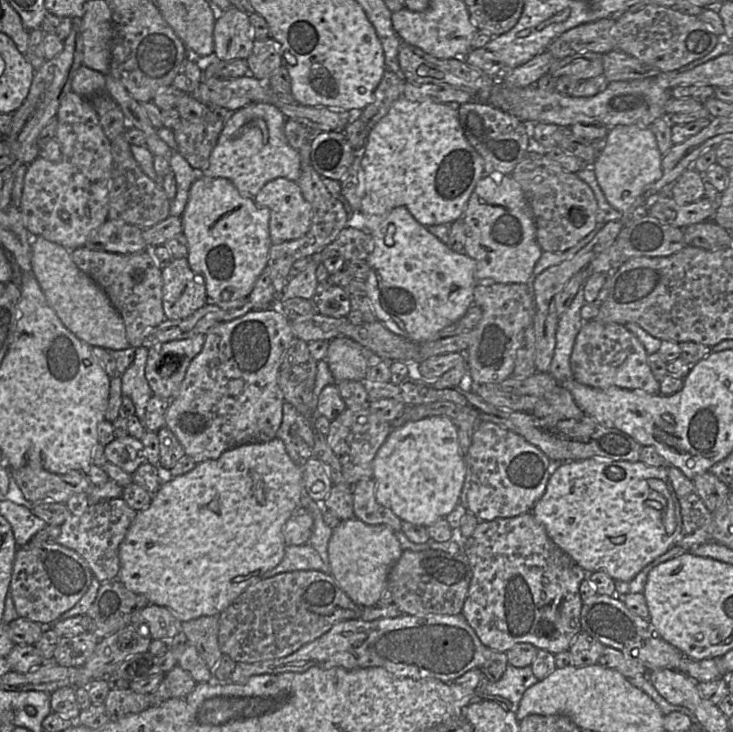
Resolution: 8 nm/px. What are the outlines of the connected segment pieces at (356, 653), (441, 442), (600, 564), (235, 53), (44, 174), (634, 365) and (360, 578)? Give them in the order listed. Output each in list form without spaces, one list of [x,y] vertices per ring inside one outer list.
[[[461,613],[424,616],[401,614],[395,618],[372,621],[348,619],[335,623],[328,632],[288,656],[254,663],[236,663],[229,682],[242,683],[261,674],[304,672],[311,667],[341,667],[347,670],[380,667],[400,678],[453,682],[474,668],[480,669],[485,661],[486,650],[488,648]]]
[[[431,416],[417,421],[408,421],[399,428],[393,428],[384,443],[379,448],[373,461],[372,479],[375,481],[376,501],[380,505],[389,508],[399,519],[401,519],[401,521],[409,522],[415,525],[429,527],[436,523],[439,519],[445,518],[460,502],[460,495],[466,475],[465,456],[461,452],[458,437],[457,426],[447,416]]]
[[[588,458],[583,460],[557,463],[549,477],[543,496],[535,503],[531,513],[535,519],[544,526],[549,538],[562,551],[570,556],[576,562],[576,564],[584,569],[588,575],[593,572],[604,571],[613,580],[626,582],[632,580],[645,566],[654,561],[660,555],[667,552],[671,547],[678,544],[678,537],[682,528],[680,507],[669,481],[667,467],[652,467],[646,465],[642,461],[629,462],[611,460],[608,458]]]
[[[231,7],[226,11],[215,11],[215,25],[213,31],[214,53],[213,57],[222,61],[247,59],[252,52],[255,37],[249,19],[249,13]]]
[[[74,91],[67,93],[61,100],[56,117],[56,139],[60,144],[62,158],[59,162],[52,162],[39,155],[28,165],[19,209],[30,235],[43,236],[72,251],[84,246],[90,236],[108,219],[112,147],[91,102]]]
[[[593,319],[584,321],[576,337],[570,366],[573,378],[583,385],[600,389],[617,386],[657,395],[660,394],[660,384],[648,365],[647,356],[644,346],[624,325],[603,323]]]
[[[353,517],[341,521],[328,543],[331,575],[339,588],[361,607],[374,606],[387,587],[390,570],[403,550],[395,532],[387,525],[368,525]]]

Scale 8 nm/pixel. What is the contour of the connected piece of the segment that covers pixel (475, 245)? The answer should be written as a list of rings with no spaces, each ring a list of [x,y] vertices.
[[[493,172],[481,178],[465,207],[463,252],[475,260],[477,282],[531,283],[534,267],[542,249],[536,239],[536,227],[530,205],[521,187],[511,175]]]

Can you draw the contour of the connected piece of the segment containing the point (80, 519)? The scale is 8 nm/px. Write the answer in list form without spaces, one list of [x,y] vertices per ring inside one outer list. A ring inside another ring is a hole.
[[[122,497],[100,501],[89,505],[82,514],[67,518],[55,542],[78,553],[101,583],[115,580],[120,570],[119,546],[136,515],[137,511]]]

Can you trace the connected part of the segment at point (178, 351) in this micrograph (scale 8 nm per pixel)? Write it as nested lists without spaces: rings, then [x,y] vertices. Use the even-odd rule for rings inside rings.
[[[199,333],[149,348],[145,377],[154,395],[172,399],[178,394],[190,363],[204,342],[205,334]]]

